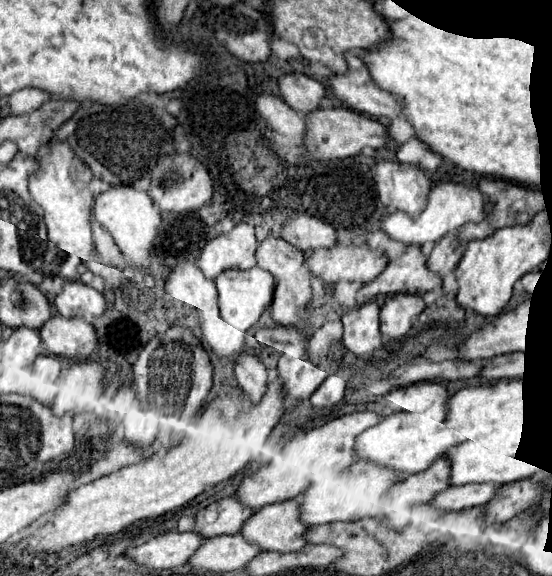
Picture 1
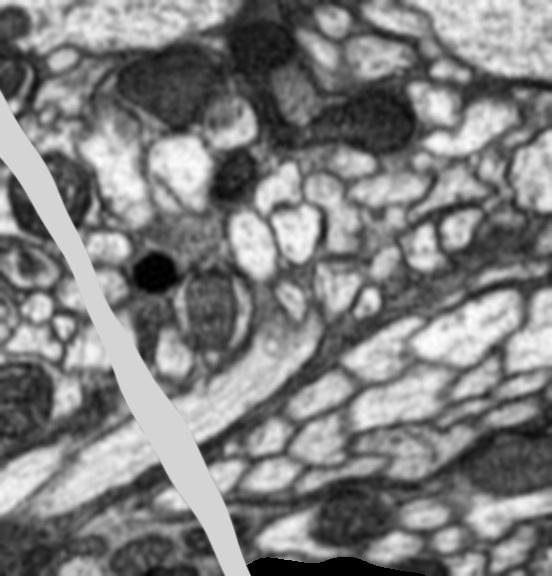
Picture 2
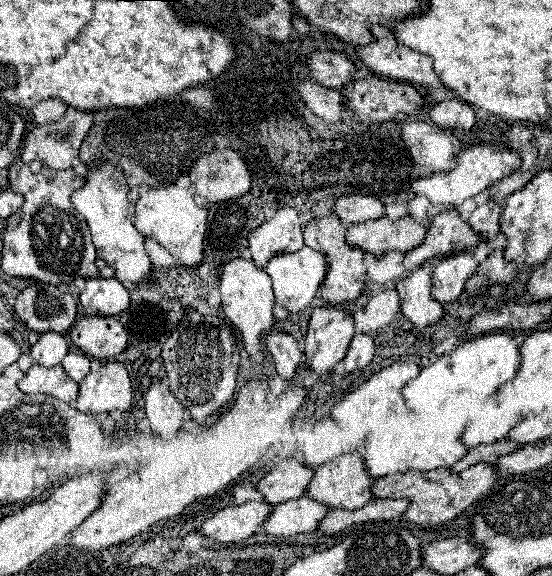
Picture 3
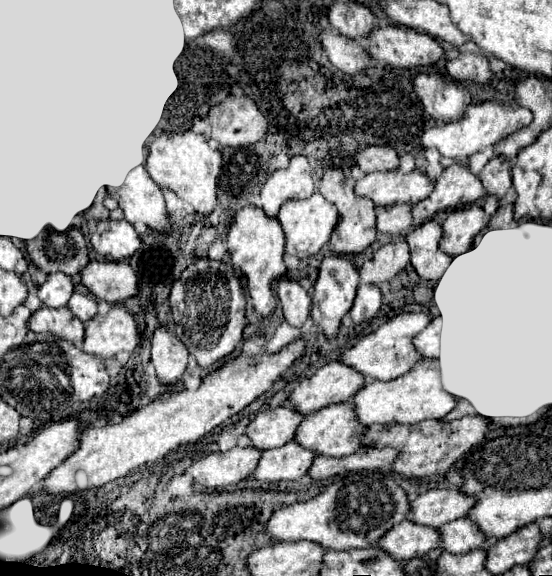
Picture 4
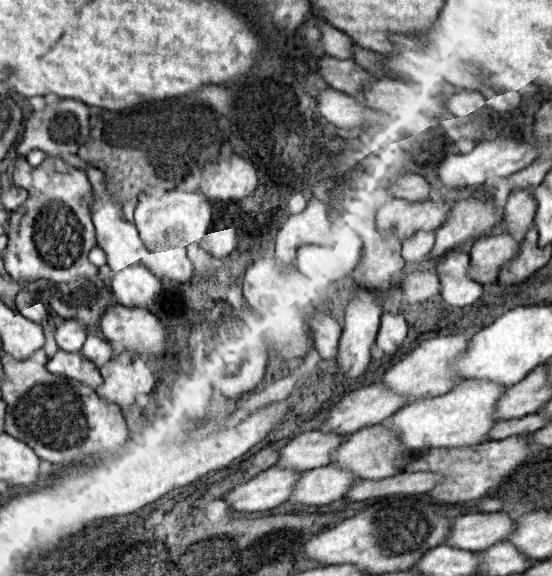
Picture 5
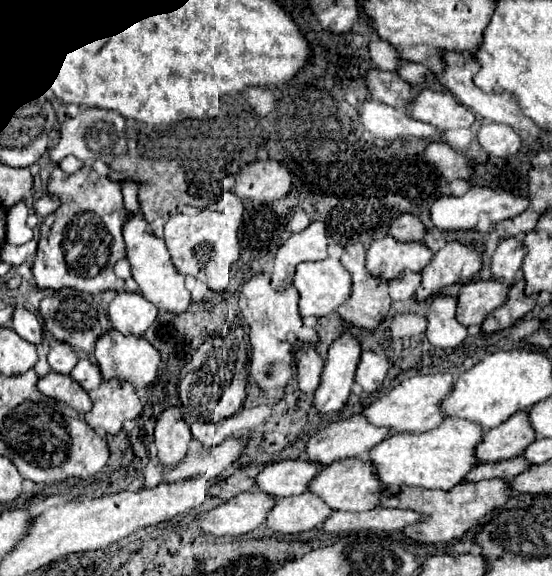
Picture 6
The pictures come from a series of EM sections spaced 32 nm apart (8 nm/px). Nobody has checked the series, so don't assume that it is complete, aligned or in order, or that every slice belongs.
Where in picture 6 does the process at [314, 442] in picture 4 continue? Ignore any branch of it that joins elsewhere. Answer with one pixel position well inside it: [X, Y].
[349, 486]

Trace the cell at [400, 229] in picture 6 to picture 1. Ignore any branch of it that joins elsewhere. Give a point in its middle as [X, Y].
[302, 231]

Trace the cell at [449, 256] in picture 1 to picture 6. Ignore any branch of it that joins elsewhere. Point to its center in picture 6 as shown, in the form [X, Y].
[509, 256]

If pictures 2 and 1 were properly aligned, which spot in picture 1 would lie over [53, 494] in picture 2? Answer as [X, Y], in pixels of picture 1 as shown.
[43, 530]

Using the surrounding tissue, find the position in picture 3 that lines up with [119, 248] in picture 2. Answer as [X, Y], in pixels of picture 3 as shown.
[114, 296]

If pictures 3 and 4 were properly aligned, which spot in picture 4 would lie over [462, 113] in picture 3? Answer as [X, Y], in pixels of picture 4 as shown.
[477, 64]

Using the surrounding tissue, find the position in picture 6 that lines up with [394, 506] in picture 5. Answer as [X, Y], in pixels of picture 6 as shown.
[362, 542]

